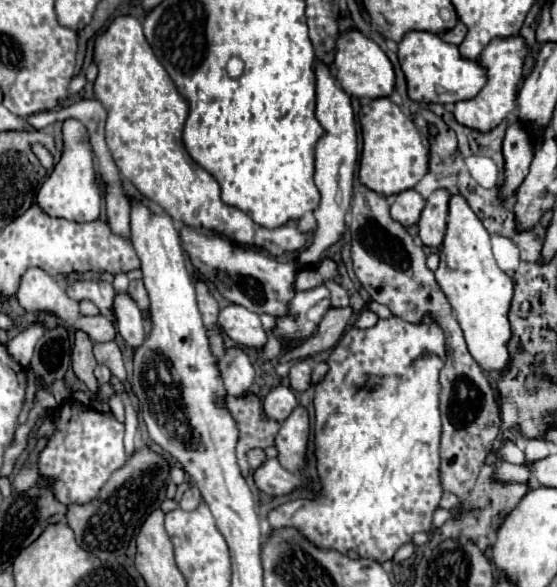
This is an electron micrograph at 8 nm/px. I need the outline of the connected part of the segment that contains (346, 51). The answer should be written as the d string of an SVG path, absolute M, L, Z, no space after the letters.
M361 31L357 33L345 33L337 41L337 55L335 55L335 71L337 71L337 83L343 87L345 93L351 97L389 97L395 89L395 71L389 61L389 57L383 53L383 49L365 37Z

